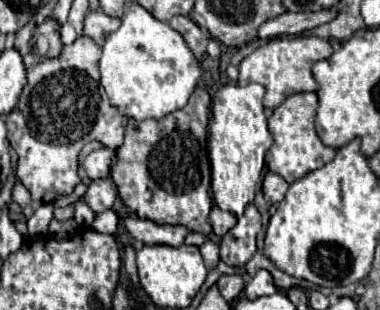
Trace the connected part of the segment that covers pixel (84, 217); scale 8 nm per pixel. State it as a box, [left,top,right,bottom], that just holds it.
[73,201,95,227]

